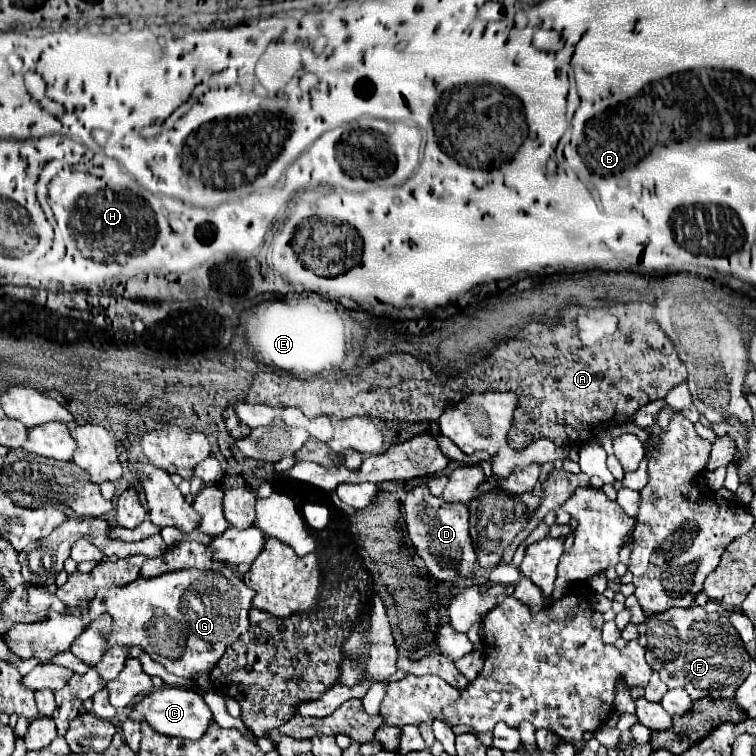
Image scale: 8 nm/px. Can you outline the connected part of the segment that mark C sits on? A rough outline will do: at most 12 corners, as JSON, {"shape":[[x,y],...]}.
{"shape":[[163,688],[131,714],[167,736],[199,740],[211,710],[199,690]]}

